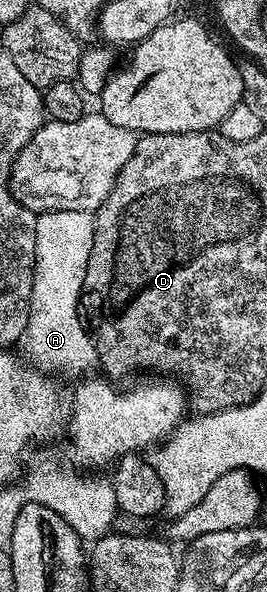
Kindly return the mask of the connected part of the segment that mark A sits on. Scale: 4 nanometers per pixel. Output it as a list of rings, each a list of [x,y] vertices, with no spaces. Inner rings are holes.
[[[48,210],[36,215],[34,288],[30,292],[30,320],[26,320],[22,354],[35,369],[52,376],[84,376],[98,366],[96,346],[86,329],[80,304],[95,227],[95,217],[86,210]]]

